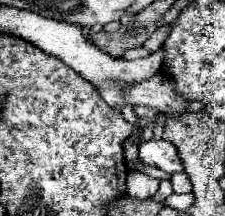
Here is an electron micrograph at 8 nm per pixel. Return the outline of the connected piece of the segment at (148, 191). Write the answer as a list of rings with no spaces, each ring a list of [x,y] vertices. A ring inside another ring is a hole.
[[[131,170],[127,174],[127,194],[131,198],[145,200],[145,198],[151,198],[157,190],[159,190],[159,180],[157,178],[151,178],[149,174],[135,172],[135,170]]]

